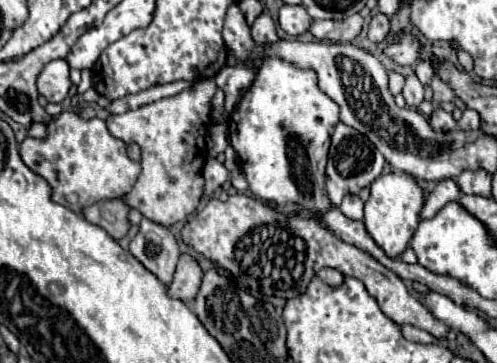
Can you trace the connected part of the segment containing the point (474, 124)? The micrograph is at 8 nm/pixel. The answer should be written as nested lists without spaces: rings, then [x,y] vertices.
[[[465,109],[463,117],[459,119],[459,127],[461,129],[479,129],[481,127],[481,117],[477,111],[473,109]]]

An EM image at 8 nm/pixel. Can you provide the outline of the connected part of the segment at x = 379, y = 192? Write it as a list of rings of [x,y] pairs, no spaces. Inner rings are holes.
[[[387,173],[375,179],[371,185],[371,197],[365,203],[365,227],[371,239],[383,249],[383,253],[391,259],[397,259],[409,245],[409,239],[413,237],[417,225],[419,225],[419,213],[423,207],[423,193],[413,177],[399,175],[399,173]]]

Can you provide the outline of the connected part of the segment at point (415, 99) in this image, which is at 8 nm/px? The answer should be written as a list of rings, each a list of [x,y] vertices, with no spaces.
[[[407,75],[405,77],[405,87],[403,87],[403,97],[407,101],[409,107],[419,107],[419,103],[423,101],[423,85],[417,79],[417,75]]]

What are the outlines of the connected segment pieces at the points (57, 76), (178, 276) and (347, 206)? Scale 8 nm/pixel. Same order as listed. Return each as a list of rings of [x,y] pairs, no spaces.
[[[63,59],[51,61],[43,67],[43,71],[37,77],[37,89],[49,103],[63,103],[71,89],[71,77],[69,77],[69,65]]]
[[[181,255],[179,263],[177,263],[177,271],[175,271],[175,279],[169,285],[169,295],[189,301],[197,295],[199,283],[201,283],[201,267],[197,265],[197,261],[189,255]]]
[[[347,195],[347,199],[343,199],[343,203],[339,205],[339,209],[349,219],[357,219],[357,221],[363,219],[363,201],[359,199],[359,195]]]

